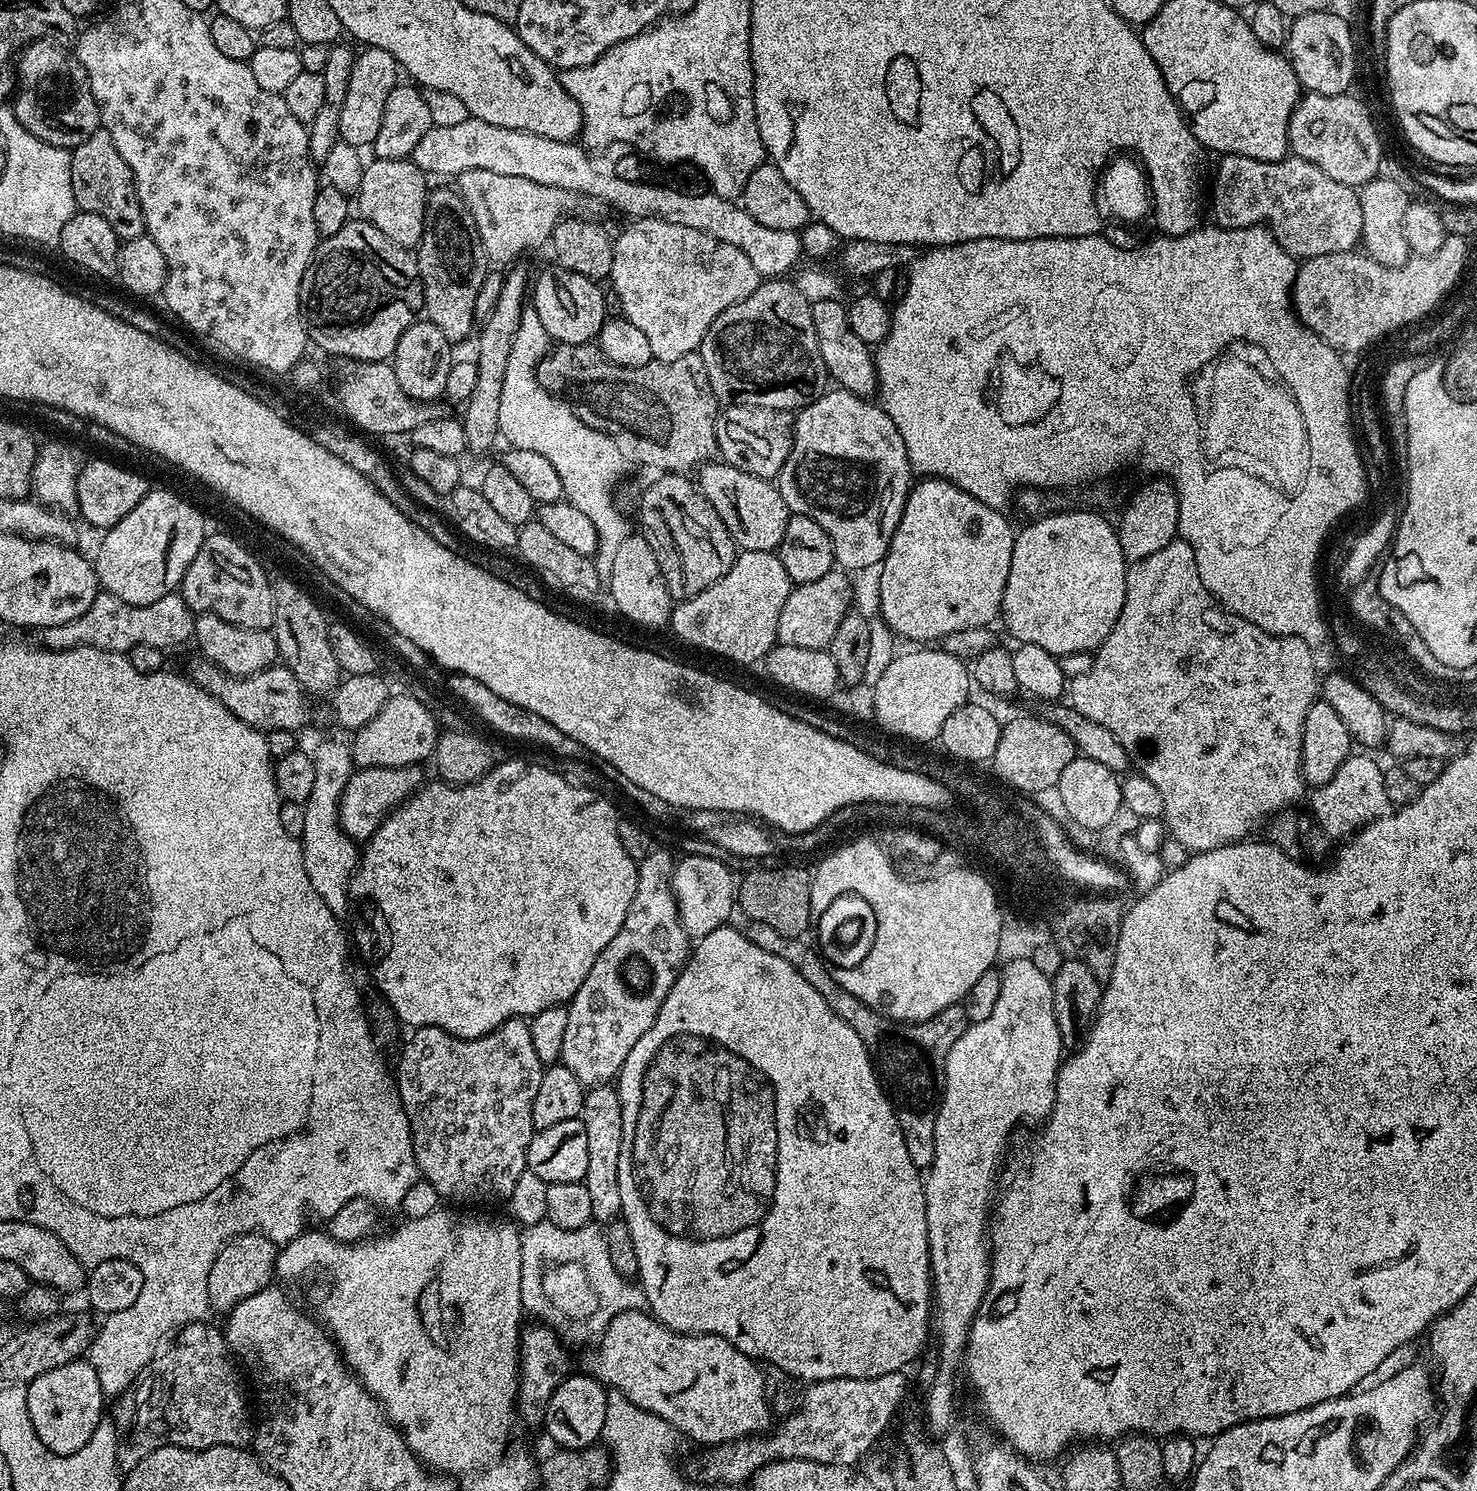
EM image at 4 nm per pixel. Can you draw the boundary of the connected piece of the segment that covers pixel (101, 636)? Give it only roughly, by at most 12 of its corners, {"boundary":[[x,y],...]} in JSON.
{"boundary":[[100,590],[86,614],[39,629],[55,652],[191,641],[179,594],[134,606]]}

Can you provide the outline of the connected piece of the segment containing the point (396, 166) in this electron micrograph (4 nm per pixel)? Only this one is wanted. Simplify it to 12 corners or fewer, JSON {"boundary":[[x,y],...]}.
{"boundary":[[373,159],[354,208],[390,242],[420,247],[429,177]]}

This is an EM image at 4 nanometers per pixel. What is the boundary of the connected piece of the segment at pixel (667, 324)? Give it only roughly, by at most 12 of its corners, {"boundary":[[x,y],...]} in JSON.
{"boundary":[[656,216],[612,245],[657,360],[697,351],[762,282],[738,246]]}

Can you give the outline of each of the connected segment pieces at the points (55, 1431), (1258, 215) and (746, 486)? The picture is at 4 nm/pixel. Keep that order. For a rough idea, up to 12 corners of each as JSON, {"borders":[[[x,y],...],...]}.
{"borders":[[[72,1360],[26,1387],[42,1446],[90,1442],[106,1397],[94,1366]],[[1226,155],[1212,208],[1297,258],[1361,243],[1359,191],[1294,155]],[[723,462],[698,487],[737,549],[776,552],[787,502],[771,480]]]}

